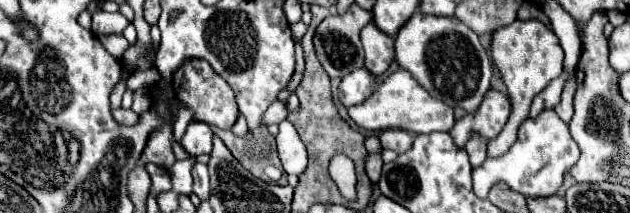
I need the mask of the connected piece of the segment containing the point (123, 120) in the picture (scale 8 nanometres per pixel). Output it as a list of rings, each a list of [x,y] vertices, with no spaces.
[[[123,108],[113,110],[113,118],[115,118],[119,124],[125,124],[125,126],[133,126],[133,124],[139,122],[135,112],[131,112],[131,110],[123,110]]]

